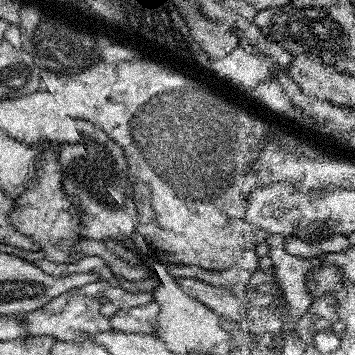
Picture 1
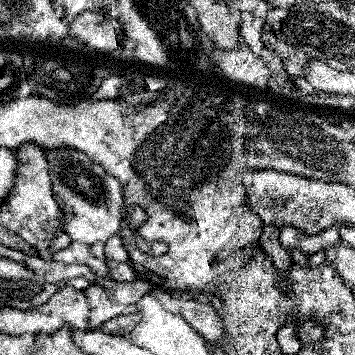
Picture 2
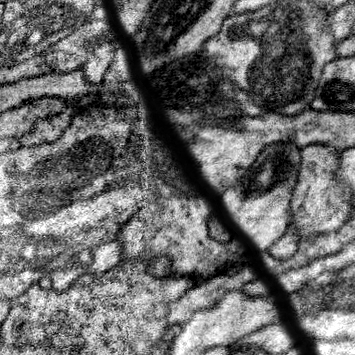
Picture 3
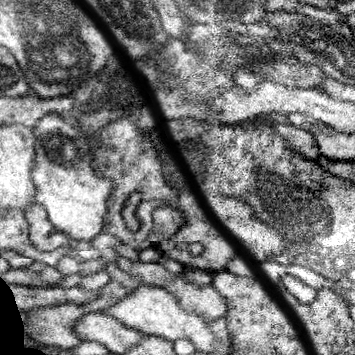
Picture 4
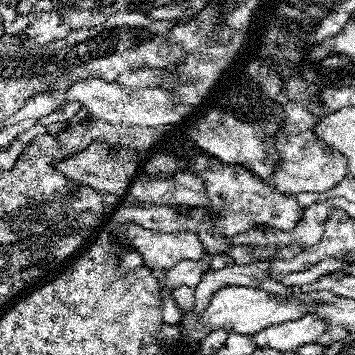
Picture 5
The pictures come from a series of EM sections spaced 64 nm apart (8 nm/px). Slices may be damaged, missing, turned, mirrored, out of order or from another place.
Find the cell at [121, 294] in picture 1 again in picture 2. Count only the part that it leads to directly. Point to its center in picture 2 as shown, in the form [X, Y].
[102, 309]

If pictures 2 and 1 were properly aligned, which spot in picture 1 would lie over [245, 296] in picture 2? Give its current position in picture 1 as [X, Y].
[249, 295]

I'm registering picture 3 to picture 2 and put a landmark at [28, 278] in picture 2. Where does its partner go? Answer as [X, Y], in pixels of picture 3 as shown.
[309, 285]

